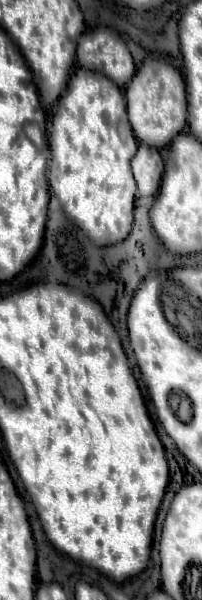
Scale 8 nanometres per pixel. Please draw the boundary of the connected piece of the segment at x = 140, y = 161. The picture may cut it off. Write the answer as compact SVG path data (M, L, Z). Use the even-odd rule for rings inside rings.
M139 143L137 155L131 161L133 175L137 181L137 193L139 197L151 197L157 195L159 183L163 177L163 157L155 147L149 147L147 143Z

